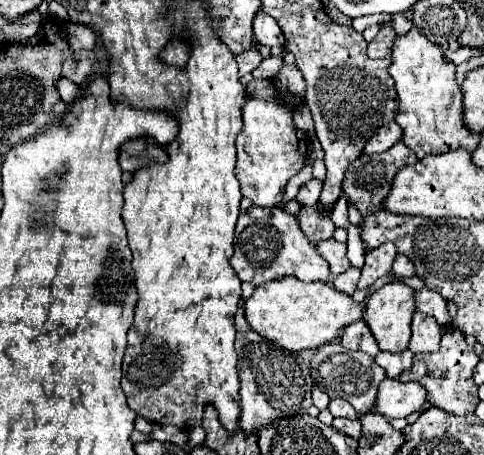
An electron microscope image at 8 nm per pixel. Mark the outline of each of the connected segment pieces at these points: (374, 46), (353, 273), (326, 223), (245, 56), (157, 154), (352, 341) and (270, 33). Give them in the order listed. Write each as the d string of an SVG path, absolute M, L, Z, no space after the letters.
M388 23L382 25L380 33L368 43L368 57L370 57L370 59L388 57L388 55L390 55L390 49L392 49L394 37L396 37L396 31L394 31Z
M350 267L346 273L342 273L342 275L338 275L334 279L334 287L336 287L336 291L352 295L356 291L358 279L360 279L360 269L358 267Z
M312 205L312 207L300 207L300 213L296 215L300 229L304 231L304 235L318 245L324 239L334 237L336 225L330 219L328 211L322 211L320 205Z
M248 49L244 51L242 55L236 57L238 61L238 67L240 67L240 75L246 75L246 73L252 73L260 63L262 63L262 55L258 53L258 49Z
M130 139L118 151L118 163L120 163L122 171L134 173L136 169L148 165L150 159L168 161L168 155L164 151L160 151L156 145L148 145L142 139Z
M356 321L350 327L346 327L340 343L348 351L364 351L364 353L368 353L372 357L376 357L380 353L380 347L378 347L370 327L364 321Z
M260 11L254 19L254 39L258 39L258 43L262 43L266 47L274 47L274 45L282 47L286 43L284 33L280 31L278 23L264 11Z

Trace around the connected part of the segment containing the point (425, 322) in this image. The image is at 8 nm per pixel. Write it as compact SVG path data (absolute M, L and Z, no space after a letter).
M416 311L412 319L412 339L410 339L410 351L424 353L424 351L438 351L440 349L440 337L442 327L428 315Z

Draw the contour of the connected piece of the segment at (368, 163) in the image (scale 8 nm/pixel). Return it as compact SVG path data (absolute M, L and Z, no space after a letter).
M402 141L392 145L388 151L384 151L382 155L360 155L346 171L346 177L344 177L344 183L342 183L342 189L348 197L350 203L354 203L362 215L368 215L368 213L374 213L374 211L380 211L382 209L382 201L384 197L388 195L390 191L390 185L392 185L392 179L396 175L396 171L404 165L414 165L416 163L416 153L406 147Z

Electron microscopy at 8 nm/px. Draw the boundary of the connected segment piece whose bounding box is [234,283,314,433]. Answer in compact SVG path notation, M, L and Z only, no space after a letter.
M242 283L242 299L236 313L236 355L238 355L238 377L240 377L240 427L250 433L262 425L268 425L276 419L300 415L310 405L312 391L312 375L308 363L292 351L284 351L274 343L268 343L262 335L256 335L248 329L248 321L244 319L244 303L248 295L252 295L254 287L250 283Z

